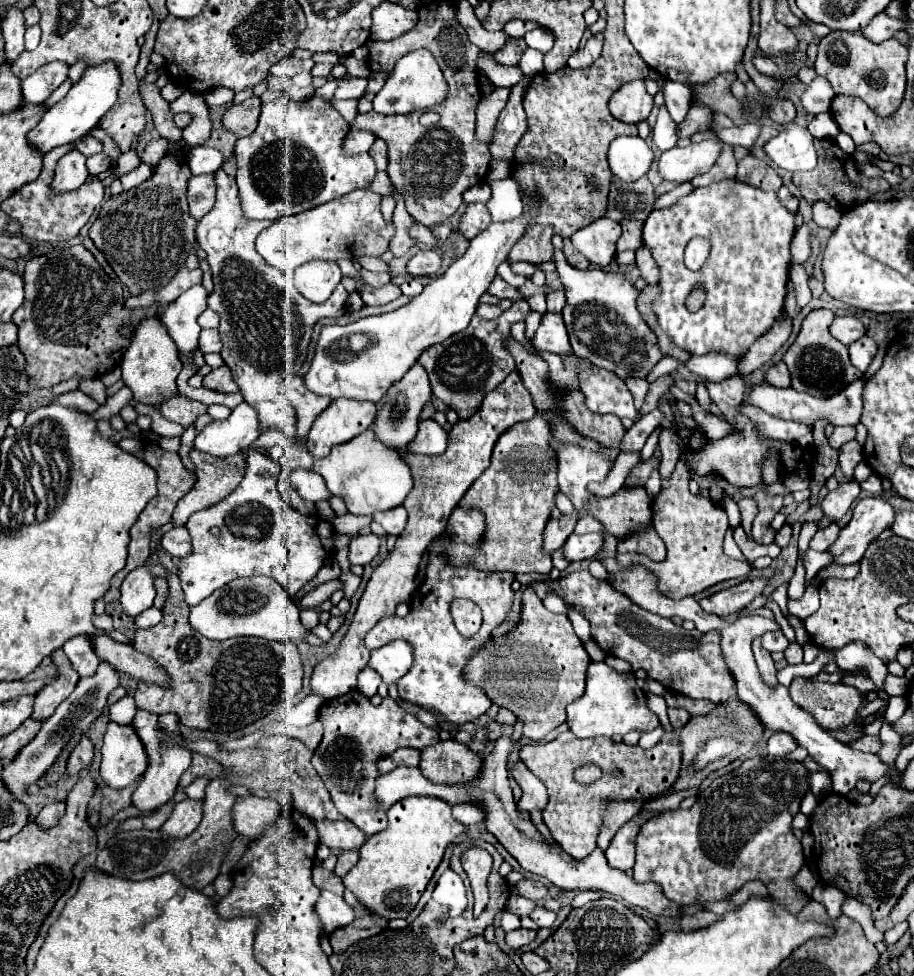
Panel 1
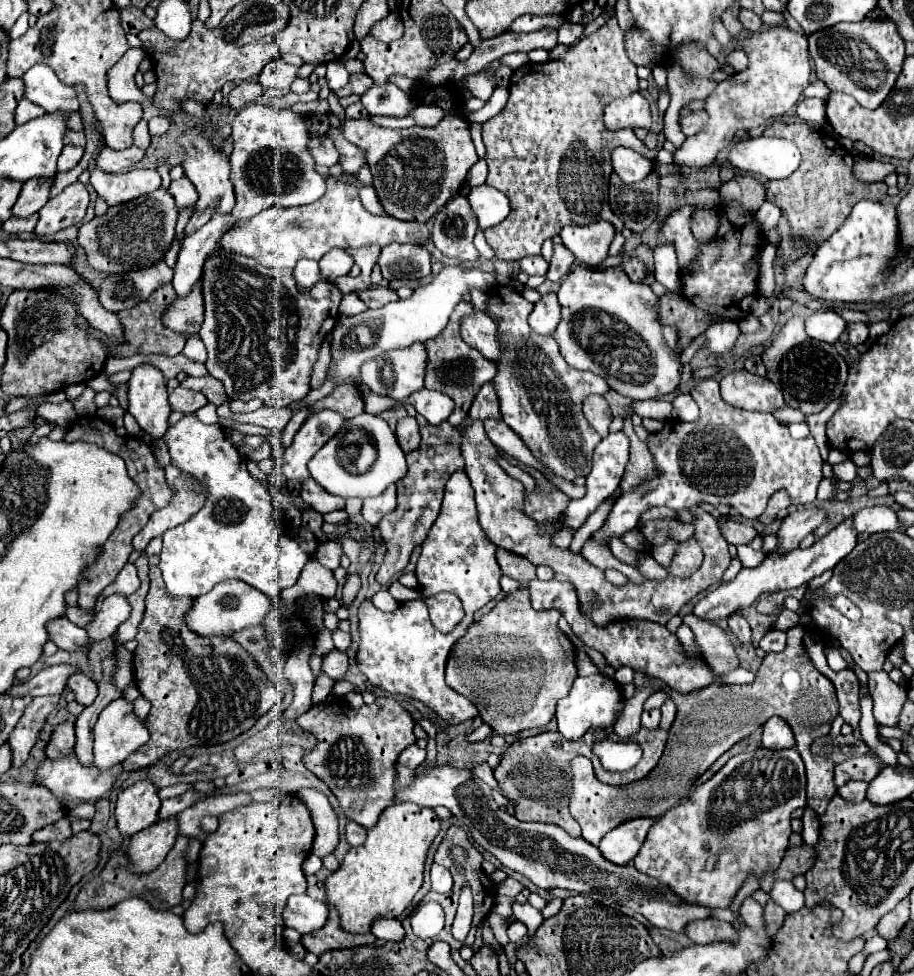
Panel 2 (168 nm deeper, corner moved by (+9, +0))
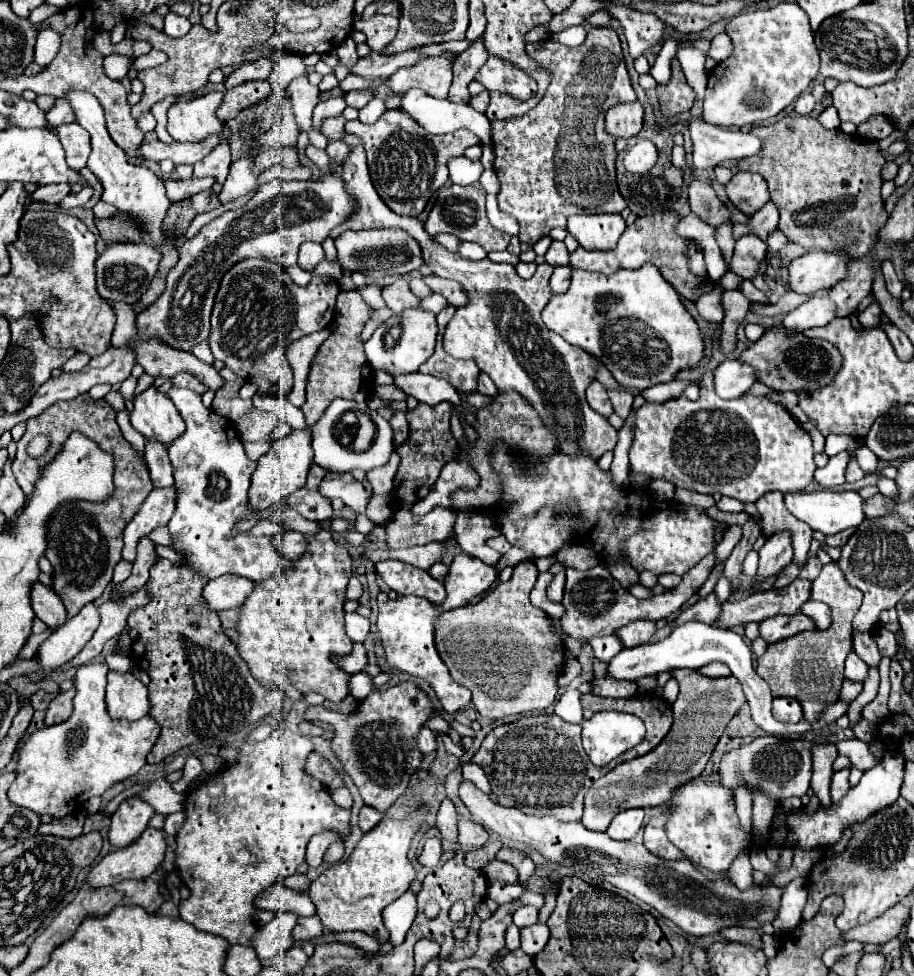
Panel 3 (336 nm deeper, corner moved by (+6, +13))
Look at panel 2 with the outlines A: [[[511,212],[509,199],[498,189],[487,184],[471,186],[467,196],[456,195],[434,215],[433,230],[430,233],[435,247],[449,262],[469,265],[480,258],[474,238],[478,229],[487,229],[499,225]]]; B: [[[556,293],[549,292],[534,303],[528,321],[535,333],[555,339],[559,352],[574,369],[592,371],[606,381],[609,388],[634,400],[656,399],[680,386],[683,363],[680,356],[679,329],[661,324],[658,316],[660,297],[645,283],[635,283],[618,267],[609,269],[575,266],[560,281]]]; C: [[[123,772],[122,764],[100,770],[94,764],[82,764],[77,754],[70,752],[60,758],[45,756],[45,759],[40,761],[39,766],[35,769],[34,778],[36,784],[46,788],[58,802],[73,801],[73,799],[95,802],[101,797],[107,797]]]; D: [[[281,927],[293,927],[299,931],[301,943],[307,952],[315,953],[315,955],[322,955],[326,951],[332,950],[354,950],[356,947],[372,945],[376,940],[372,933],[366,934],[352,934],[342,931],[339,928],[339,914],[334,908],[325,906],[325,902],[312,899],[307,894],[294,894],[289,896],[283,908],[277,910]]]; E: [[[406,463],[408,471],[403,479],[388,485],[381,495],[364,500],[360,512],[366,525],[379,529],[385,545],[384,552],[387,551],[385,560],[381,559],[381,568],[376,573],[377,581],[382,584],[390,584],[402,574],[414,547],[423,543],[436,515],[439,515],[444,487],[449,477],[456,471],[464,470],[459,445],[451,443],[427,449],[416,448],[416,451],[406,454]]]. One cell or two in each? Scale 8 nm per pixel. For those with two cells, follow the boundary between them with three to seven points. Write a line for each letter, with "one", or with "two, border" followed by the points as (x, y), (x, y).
A: two, border (466, 196), (476, 217), (478, 228)
B: two, border (556, 293), (560, 305), (560, 315), (550, 336)
C: one
D: two, border (330, 908), (322, 925), (316, 930), (303, 935)
E: two, border (396, 484), (395, 506), (378, 521), (376, 526)

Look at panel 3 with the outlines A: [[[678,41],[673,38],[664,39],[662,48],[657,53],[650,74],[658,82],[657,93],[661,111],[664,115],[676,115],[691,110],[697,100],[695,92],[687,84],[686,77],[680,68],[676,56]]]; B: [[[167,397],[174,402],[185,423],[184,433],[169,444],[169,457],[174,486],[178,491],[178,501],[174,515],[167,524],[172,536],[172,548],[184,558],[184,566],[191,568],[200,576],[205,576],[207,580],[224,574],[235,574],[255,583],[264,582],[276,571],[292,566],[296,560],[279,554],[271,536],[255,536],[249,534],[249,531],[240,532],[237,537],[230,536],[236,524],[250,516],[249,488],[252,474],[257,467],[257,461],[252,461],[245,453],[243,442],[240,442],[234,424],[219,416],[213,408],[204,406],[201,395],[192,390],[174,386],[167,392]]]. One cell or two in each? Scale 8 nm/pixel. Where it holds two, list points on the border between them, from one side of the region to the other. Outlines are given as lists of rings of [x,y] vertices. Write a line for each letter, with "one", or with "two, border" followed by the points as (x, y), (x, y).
A: two, border (675, 57), (670, 62), (671, 77), (666, 83), (658, 85)
B: one

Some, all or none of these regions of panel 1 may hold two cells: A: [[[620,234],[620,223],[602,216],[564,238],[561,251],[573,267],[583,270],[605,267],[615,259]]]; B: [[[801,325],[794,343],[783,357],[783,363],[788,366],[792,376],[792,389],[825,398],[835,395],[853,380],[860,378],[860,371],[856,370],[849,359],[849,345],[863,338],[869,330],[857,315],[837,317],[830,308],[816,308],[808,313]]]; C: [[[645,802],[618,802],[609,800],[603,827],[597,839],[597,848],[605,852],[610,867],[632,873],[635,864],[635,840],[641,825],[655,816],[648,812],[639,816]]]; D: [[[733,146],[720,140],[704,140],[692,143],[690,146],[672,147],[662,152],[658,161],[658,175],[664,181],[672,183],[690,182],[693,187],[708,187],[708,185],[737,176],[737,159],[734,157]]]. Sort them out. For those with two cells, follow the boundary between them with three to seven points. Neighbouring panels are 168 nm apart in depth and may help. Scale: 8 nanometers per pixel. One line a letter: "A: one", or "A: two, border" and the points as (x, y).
A: two, border (571, 237), (571, 243), (592, 266)
B: two, border (835, 316), (829, 331), (848, 346)
C: two, border (637, 815), (628, 820), (613, 835), (605, 852)
D: two, border (720, 141), (720, 152), (713, 164), (704, 173), (698, 174), (690, 182)

